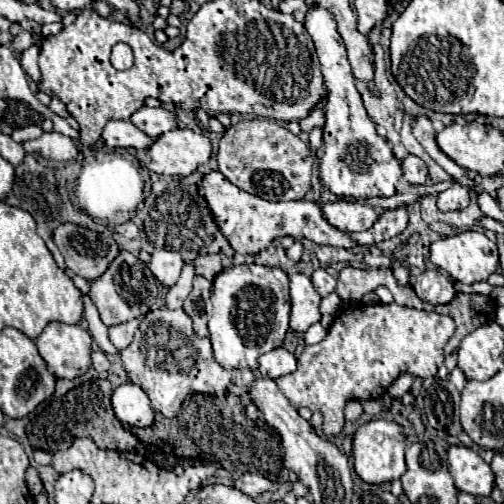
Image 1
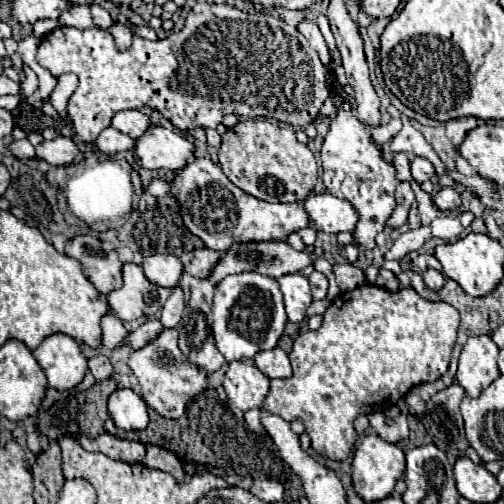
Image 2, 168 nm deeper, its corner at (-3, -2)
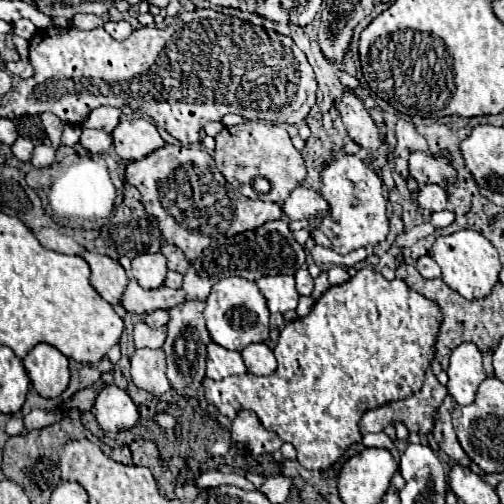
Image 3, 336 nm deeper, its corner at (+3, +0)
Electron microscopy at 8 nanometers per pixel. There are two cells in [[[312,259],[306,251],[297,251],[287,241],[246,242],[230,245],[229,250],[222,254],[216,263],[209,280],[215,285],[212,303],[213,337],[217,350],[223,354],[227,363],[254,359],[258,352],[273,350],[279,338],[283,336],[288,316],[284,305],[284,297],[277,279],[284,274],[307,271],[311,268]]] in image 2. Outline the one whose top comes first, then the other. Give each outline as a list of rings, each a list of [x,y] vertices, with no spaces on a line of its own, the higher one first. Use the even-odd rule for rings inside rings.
[[[287,241],[274,242],[246,242],[243,244],[230,245],[229,250],[222,254],[219,262],[216,263],[209,280],[213,285],[219,284],[223,278],[230,274],[237,274],[240,272],[259,272],[268,277],[278,279],[284,274],[293,274],[307,271],[308,266],[311,268],[312,259],[306,251],[297,251]]]
[[[250,271],[230,274],[215,285],[211,330],[216,348],[227,363],[254,359],[258,352],[273,350],[287,322],[284,297],[277,279]]]

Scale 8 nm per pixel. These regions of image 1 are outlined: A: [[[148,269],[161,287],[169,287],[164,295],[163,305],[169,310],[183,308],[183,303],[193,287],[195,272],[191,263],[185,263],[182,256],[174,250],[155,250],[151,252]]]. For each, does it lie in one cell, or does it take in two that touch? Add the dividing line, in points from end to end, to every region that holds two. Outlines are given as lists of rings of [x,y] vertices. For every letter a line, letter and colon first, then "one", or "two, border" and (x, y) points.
A: two, border (185, 263), (180, 270), (177, 280), (169, 287)

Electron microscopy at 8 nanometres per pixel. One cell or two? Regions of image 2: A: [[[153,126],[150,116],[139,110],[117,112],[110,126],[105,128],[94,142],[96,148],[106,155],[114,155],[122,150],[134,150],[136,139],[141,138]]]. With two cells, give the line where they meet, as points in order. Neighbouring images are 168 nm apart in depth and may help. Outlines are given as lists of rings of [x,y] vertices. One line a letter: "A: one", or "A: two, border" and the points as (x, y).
A: two, border (110, 126), (112, 125), (136, 138)

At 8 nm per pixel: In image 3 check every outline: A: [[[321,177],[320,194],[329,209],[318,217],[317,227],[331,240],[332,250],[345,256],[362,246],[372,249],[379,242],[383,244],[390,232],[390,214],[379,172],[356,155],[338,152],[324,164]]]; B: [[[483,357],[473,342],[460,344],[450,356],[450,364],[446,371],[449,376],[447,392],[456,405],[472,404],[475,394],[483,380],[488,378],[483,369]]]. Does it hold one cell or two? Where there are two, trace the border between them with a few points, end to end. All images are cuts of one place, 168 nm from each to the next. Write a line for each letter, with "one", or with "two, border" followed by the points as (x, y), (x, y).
A: one
B: one

